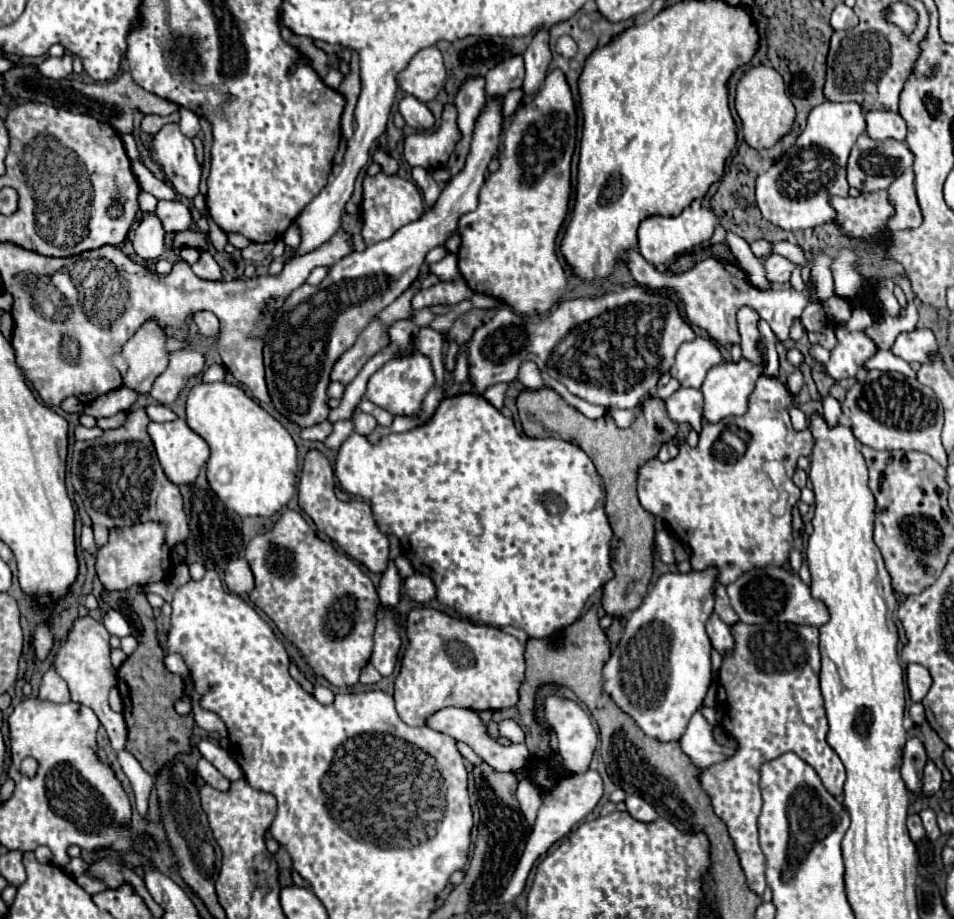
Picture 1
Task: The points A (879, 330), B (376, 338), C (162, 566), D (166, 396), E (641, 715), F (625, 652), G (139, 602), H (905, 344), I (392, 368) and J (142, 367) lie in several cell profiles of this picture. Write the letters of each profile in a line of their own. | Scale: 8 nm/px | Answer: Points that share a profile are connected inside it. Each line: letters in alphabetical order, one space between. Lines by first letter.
A
B
C
D
E F
G
H
I
J

